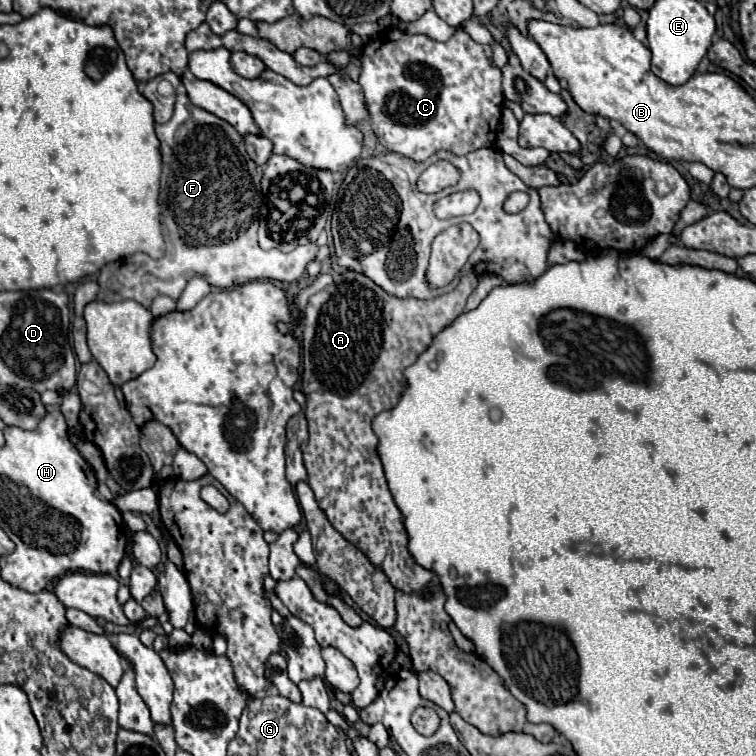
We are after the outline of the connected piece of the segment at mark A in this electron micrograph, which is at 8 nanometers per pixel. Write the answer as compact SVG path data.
M346 271L342 275L336 275L332 285L314 293L306 305L306 323L302 333L302 391L308 403L306 419L310 439L302 447L302 453L304 465L308 469L308 485L312 487L320 509L326 513L334 529L344 539L362 549L374 565L380 565L384 569L390 583L406 593L424 589L434 579L434 573L418 565L408 551L404 519L388 491L382 461L378 455L378 439L372 431L372 419L378 413L396 407L402 391L406 389L404 369L416 363L418 355L422 355L422 351L430 347L434 335L438 335L438 331L444 331L464 311L466 299L472 295L476 285L478 283L458 283L458 287L450 293L430 301L420 301L414 297L400 299L388 295L366 275Z

